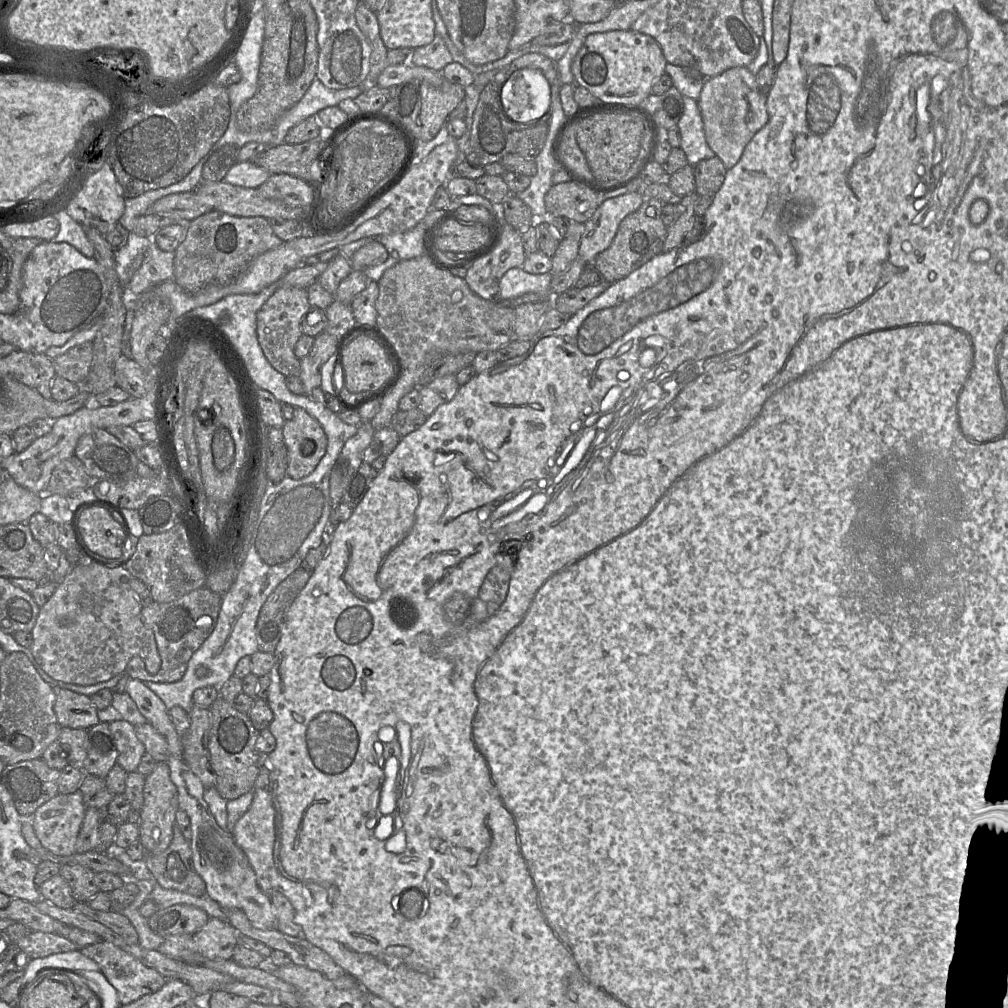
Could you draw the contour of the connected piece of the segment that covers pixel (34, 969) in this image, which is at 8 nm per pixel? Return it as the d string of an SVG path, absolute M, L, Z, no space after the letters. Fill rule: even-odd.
M73 950L30 959L24 969L23 983L29 982L41 969L100 971L94 960L82 954L80 950Z

